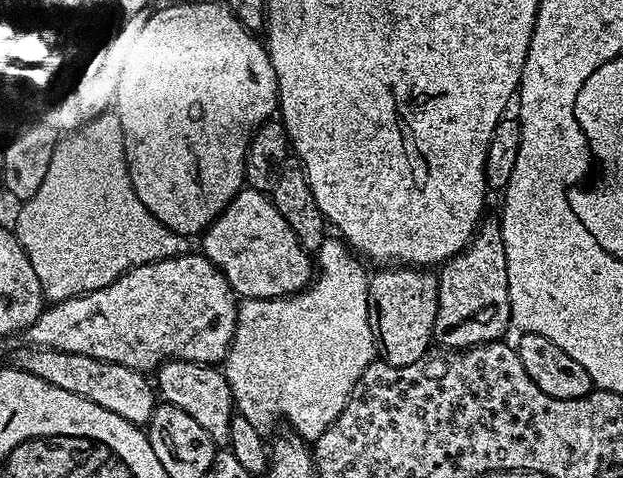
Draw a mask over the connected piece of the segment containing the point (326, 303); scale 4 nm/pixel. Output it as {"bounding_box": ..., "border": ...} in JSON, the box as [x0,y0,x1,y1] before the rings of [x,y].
{"bounding_box":[222,239,377,443],"border":[[[325,239],[322,247],[314,253],[314,279],[309,281],[305,289],[299,293],[293,293],[291,297],[249,297],[239,302],[236,310],[236,330],[232,336],[232,342],[228,348],[228,355],[222,362],[222,372],[232,388],[232,403],[237,414],[244,416],[261,431],[267,431],[275,421],[284,420],[289,430],[296,433],[302,440],[314,443],[329,429],[342,415],[346,403],[351,399],[354,387],[366,371],[366,367],[371,365],[377,358],[376,338],[369,321],[369,301],[364,297],[364,283],[369,279],[369,274],[360,266],[361,260],[353,250],[349,249],[343,240]]]}

